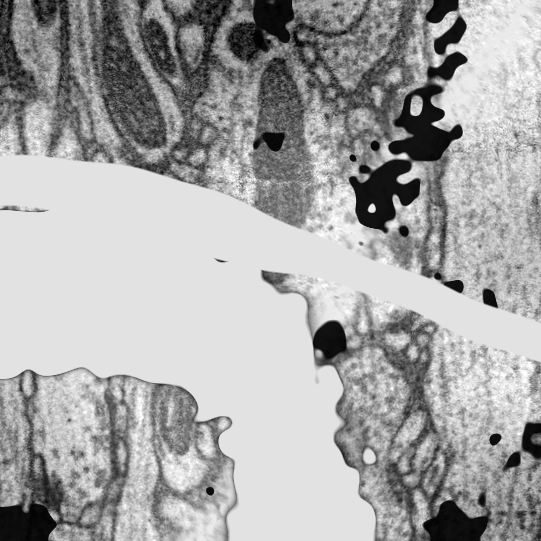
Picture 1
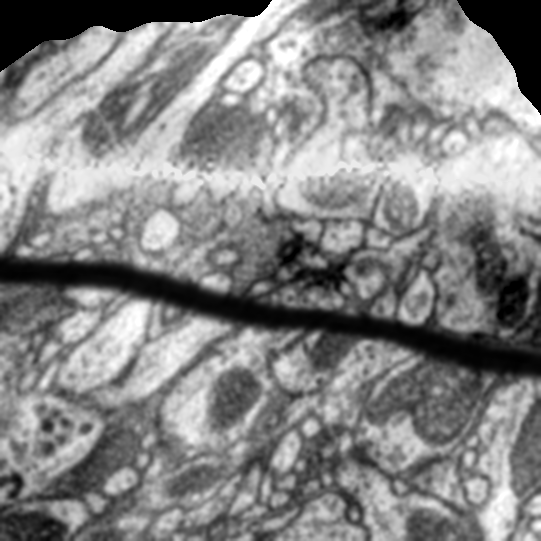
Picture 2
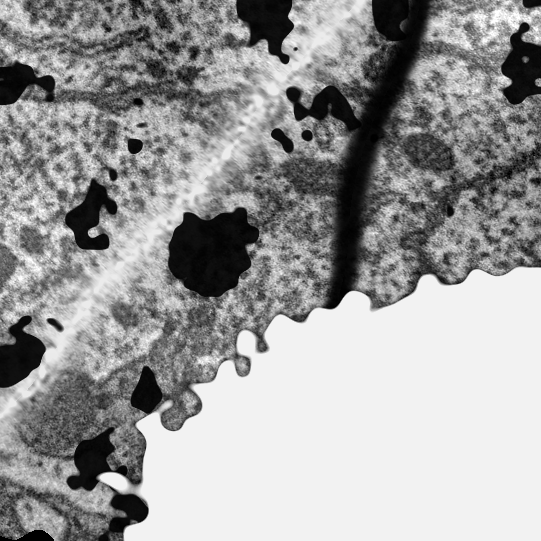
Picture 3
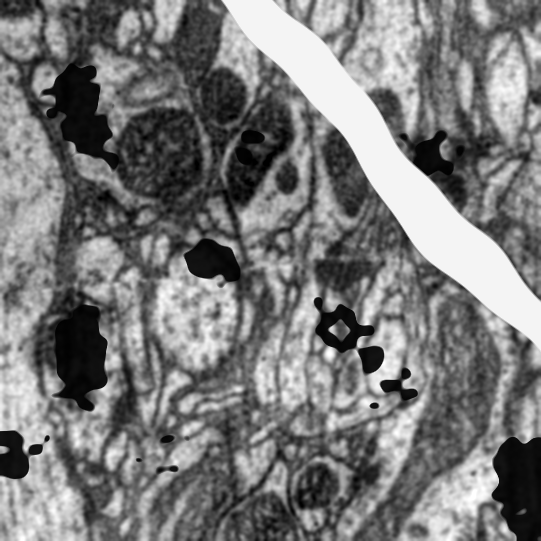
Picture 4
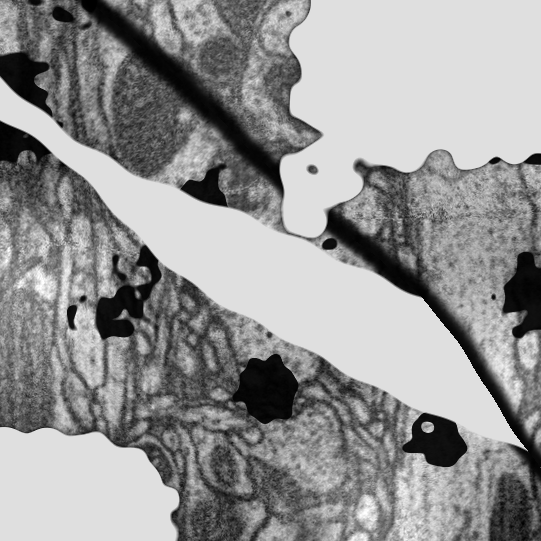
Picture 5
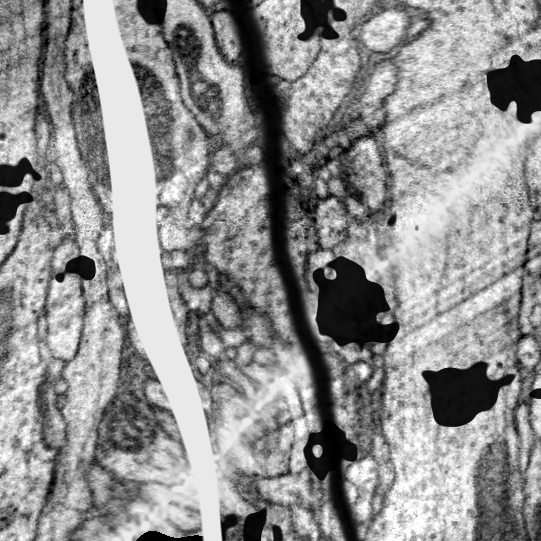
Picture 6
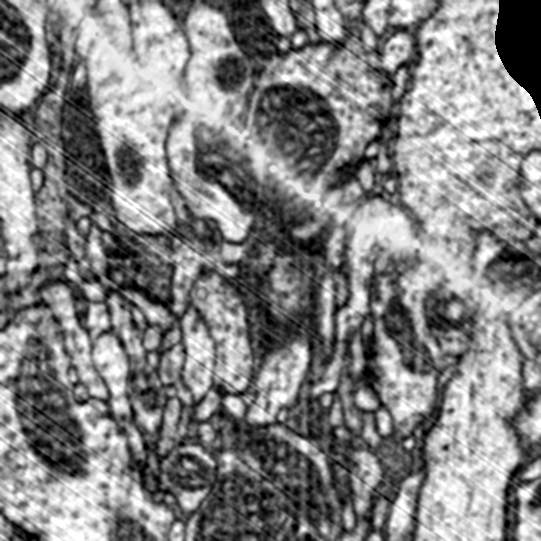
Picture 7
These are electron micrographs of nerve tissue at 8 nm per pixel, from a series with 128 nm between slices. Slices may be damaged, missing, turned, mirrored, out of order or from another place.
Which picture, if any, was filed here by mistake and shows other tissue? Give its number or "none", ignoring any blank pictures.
3

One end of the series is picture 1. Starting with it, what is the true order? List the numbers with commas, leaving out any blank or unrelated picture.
1, 6, 5, 4, 7, 2

